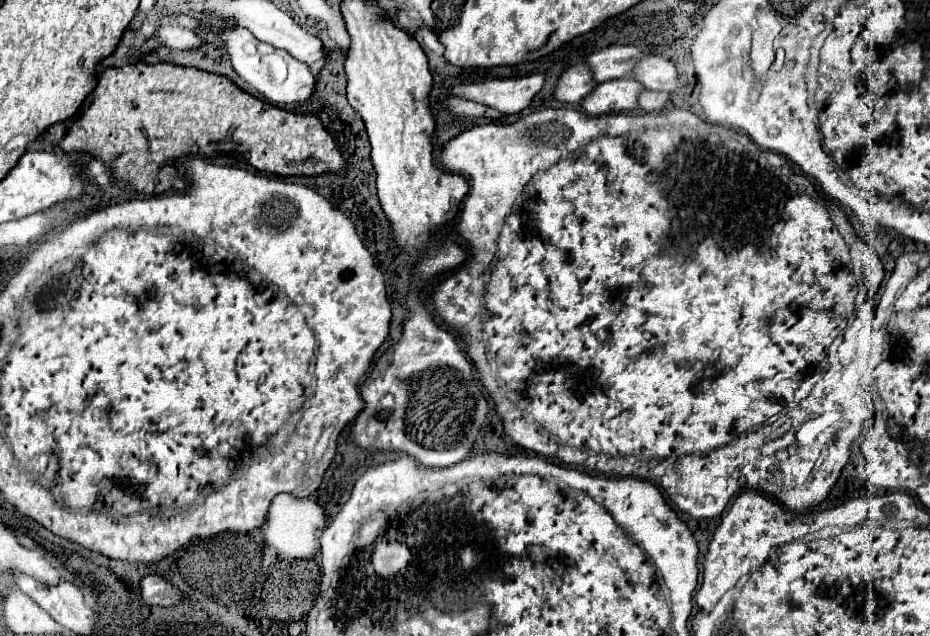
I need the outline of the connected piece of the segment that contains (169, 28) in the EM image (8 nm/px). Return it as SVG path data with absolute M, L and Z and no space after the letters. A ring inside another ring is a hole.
M162 24L162 26L158 26L154 38L160 44L164 44L166 48L172 48L172 50L192 50L192 48L200 48L204 44L202 36L198 36L192 30L174 26L174 24Z

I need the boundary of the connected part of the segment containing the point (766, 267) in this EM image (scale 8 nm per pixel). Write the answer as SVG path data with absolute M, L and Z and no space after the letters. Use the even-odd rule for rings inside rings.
M574 108L540 110L540 112L532 112L532 114L528 114L528 116L522 116L522 118L516 120L516 122L514 122L514 124L484 124L484 126L474 126L474 128L470 128L470 130L460 132L456 138L452 138L452 140L442 148L440 160L442 160L442 164L444 164L444 168L448 168L450 172L456 172L456 174L460 174L460 176L470 176L470 190L468 190L468 194L466 194L460 220L458 220L458 224L456 224L456 228L454 228L454 232L464 240L464 246L468 246L470 256L468 256L468 260L464 260L464 264L462 264L460 268L456 268L454 272L450 272L450 274L444 276L442 280L438 280L438 282L434 284L434 290L432 290L432 296L430 296L436 314L438 314L448 326L452 326L452 328L462 336L462 340L464 340L464 344L466 344L468 358L472 360L472 364L474 364L476 370L478 370L478 380L484 384L484 388L490 392L490 396L492 396L492 400L494 400L494 404L496 404L496 412L498 412L500 418L502 418L504 432L506 432L516 444L520 444L520 446L524 446L524 448L532 448L532 450L538 452L538 454L546 454L546 456L560 458L560 460L566 462L566 464L578 464L578 466L584 466L584 468L588 468L588 470L600 472L600 474L604 474L604 476L620 476L620 478L630 476L630 478L642 478L642 480L648 480L648 482L652 482L652 484L658 484L658 486L670 496L670 500L678 506L678 510L688 512L692 518L714 518L714 516L722 514L724 508L728 506L728 502L732 500L732 496L744 492L744 488L748 488L748 490L758 490L758 492L762 492L762 494L772 494L782 506L786 506L786 508L792 510L792 512L804 512L804 510L808 510L808 508L818 506L820 502L824 502L824 500L828 498L830 490L834 488L836 480L840 478L842 468L846 466L846 462L848 462L848 458L850 458L850 447L852 447L850 436L854 438L854 432L856 432L856 430L858 430L858 434L860 434L862 422L866 420L866 410L856 410L856 412L860 412L860 414L854 414L854 416L852 416L852 414L842 416L838 422L834 422L834 424L828 426L822 434L818 434L818 438L816 438L814 444L798 448L798 452L796 452L794 456L788 456L786 460L776 460L776 456L762 456L762 454L760 454L760 448L762 448L764 440L768 440L768 436L778 428L778 424L780 424L782 420L778 420L774 426L766 426L766 428L762 428L762 430L758 430L758 432L748 432L748 434L744 434L744 432L746 432L748 428L758 426L758 424L764 424L764 422L770 420L772 416L780 414L780 412L794 400L794 392L800 388L800 384L802 384L808 376L812 376L814 372L818 372L818 370L824 368L826 356L828 356L828 348L830 348L830 344L832 344L839 335L844 333L850 318L854 314L855 298L859 290L864 290L864 286L867 289L868 296L868 302L866 302L866 304L870 304L870 300L872 300L872 304L874 304L874 296L878 294L878 288L880 288L882 278L884 278L884 268L882 268L882 262L878 260L878 256L870 250L870 246L858 238L854 228L850 226L850 222L848 222L844 210L834 202L831 202L833 204L830 204L828 208L824 206L824 200L822 200L822 196L816 192L816 188L814 188L814 184L810 182L810 178L806 178L798 168L794 168L792 164L788 164L788 160L786 160L784 156L760 148L760 146L754 144L746 134L736 136L738 130L724 128L724 126L716 126L716 124L708 124L708 122L700 120L696 114L694 114L694 124L690 124L690 122L688 122L688 124L664 124L664 126L646 128L646 130L642 130L642 128L644 128L644 114L642 114L642 116L634 116L632 113L619 112L617 114L604 114L604 116L588 116L588 114L584 114L584 112L580 112L580 110L574 110ZM588 244L592 244L592 260L590 260L590 258L584 258L584 260L582 260L580 256L588 256ZM488 268L492 268L492 270L490 270L490 276L488 276L488 288L484 288L484 312L480 312L480 314L482 314L480 334L476 334L476 332L478 332L478 316L472 314L472 316L466 316L466 318L462 316L460 320L454 318L454 310L452 310L452 286L448 288L446 282L454 282L454 278L470 278L470 272L488 272ZM474 334L476 334L476 340L480 340L482 346L480 346L480 344L478 344L478 346L474 344ZM484 346L486 346L486 352L490 352L490 356L492 356L492 360L494 360L494 364L496 364L496 374L498 374L498 378L504 382L504 386L506 386L510 392L516 392L516 394L518 394L520 404L524 404L524 412L526 412L544 432L548 432L548 434L556 436L558 440L562 440L562 442L564 442L562 446L560 446L560 442L556 442L554 438L542 436L542 432L536 432L536 434L532 436L532 440L530 440L530 422L526 422L526 418L522 416L522 412L518 410L518 406L516 406L508 396L502 396L500 386L498 386L498 380L496 380L496 376L494 376L494 372L492 372L492 364L488 364L488 356L484 356Z

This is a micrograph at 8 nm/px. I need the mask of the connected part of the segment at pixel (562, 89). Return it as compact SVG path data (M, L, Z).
M576 64L570 66L568 70L562 72L556 88L554 88L554 98L566 104L580 104L580 100L596 86L592 80L592 74L586 64Z

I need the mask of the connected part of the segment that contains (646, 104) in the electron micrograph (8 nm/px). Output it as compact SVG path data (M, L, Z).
M642 90L638 96L638 104L646 112L660 112L666 108L668 92L656 92L656 90Z

